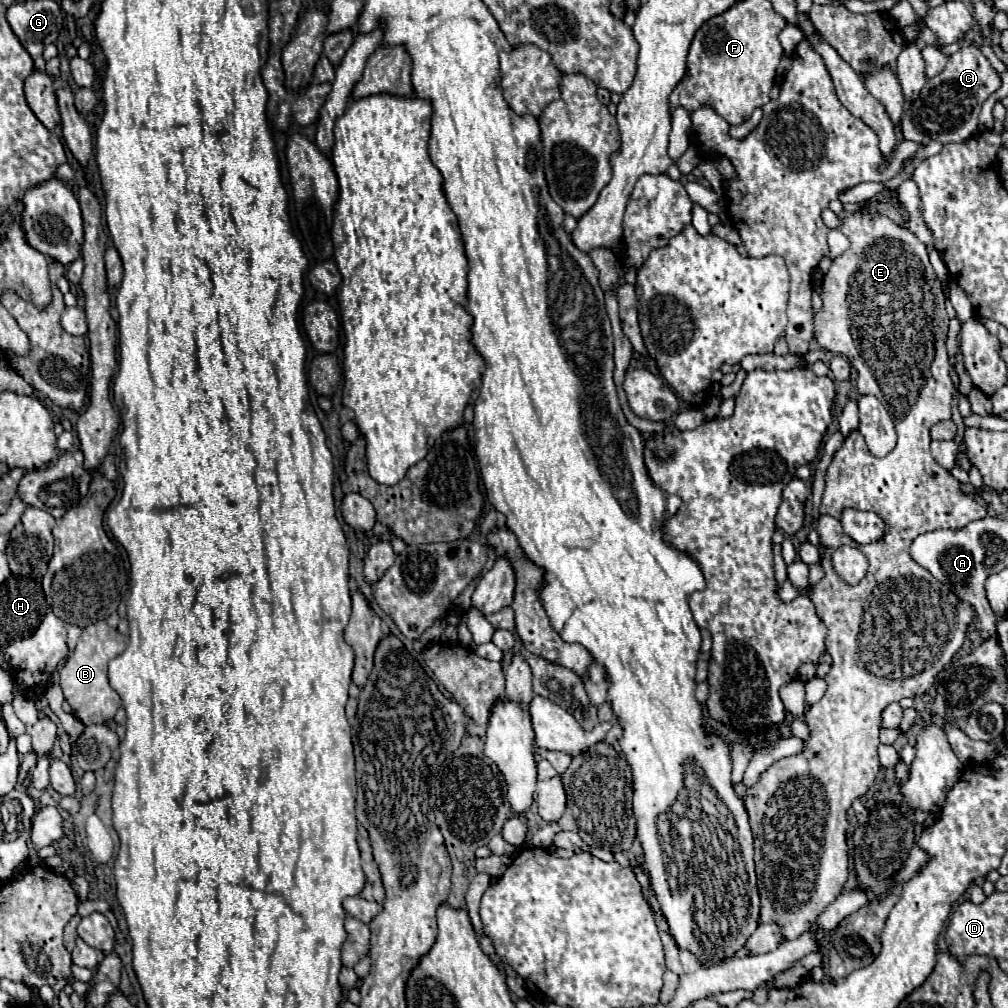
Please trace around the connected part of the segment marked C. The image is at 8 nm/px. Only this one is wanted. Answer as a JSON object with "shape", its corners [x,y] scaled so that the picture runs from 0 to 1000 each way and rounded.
{"shape":[[[958,45],[940,57],[940,63],[935,72],[923,76],[913,90],[913,96],[907,98],[899,112],[895,114],[893,126],[897,138],[909,142],[956,142],[970,128],[970,114],[976,100],[994,84],[992,72],[982,64],[970,47]]]}

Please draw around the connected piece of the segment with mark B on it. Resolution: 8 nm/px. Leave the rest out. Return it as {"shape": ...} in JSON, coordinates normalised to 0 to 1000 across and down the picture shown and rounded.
{"shape":[[[99,616],[99,618],[93,618],[91,622],[83,624],[75,644],[67,650],[63,664],[60,664],[60,680],[62,680],[63,691],[69,697],[73,709],[83,719],[109,715],[115,709],[117,701],[121,699],[117,688],[107,680],[105,666],[107,666],[109,654],[119,650],[125,642],[127,642],[127,632],[117,628],[117,624],[107,622],[105,616]]]}

